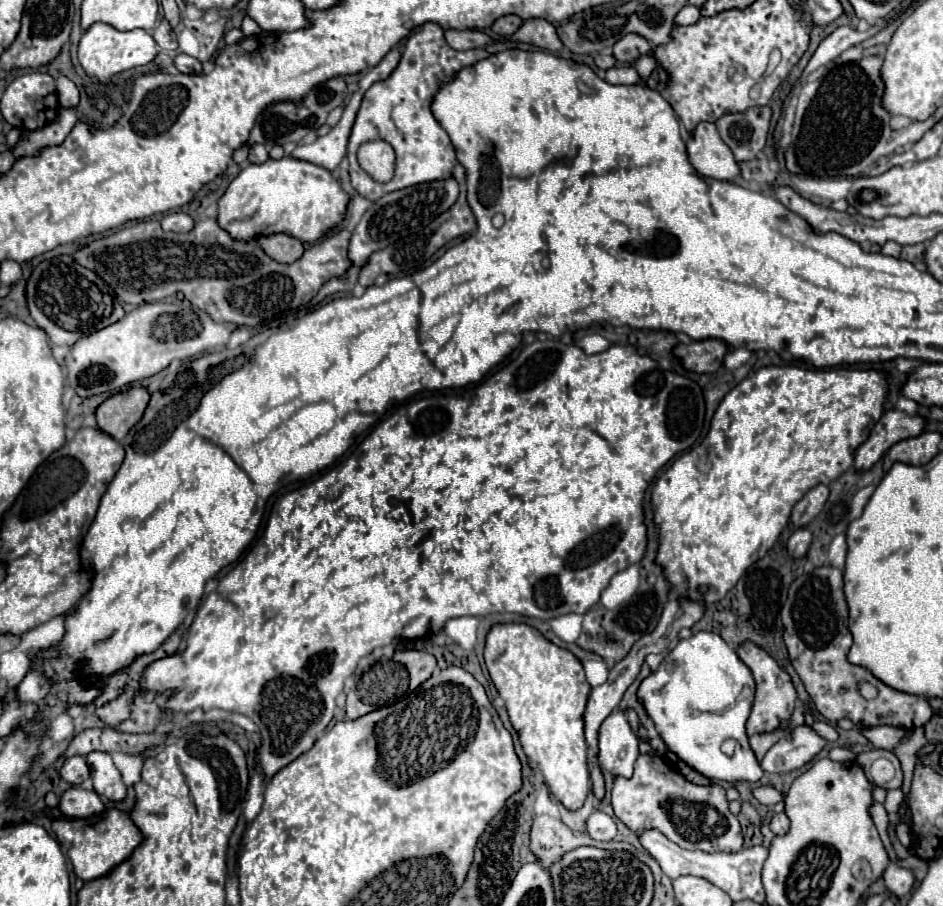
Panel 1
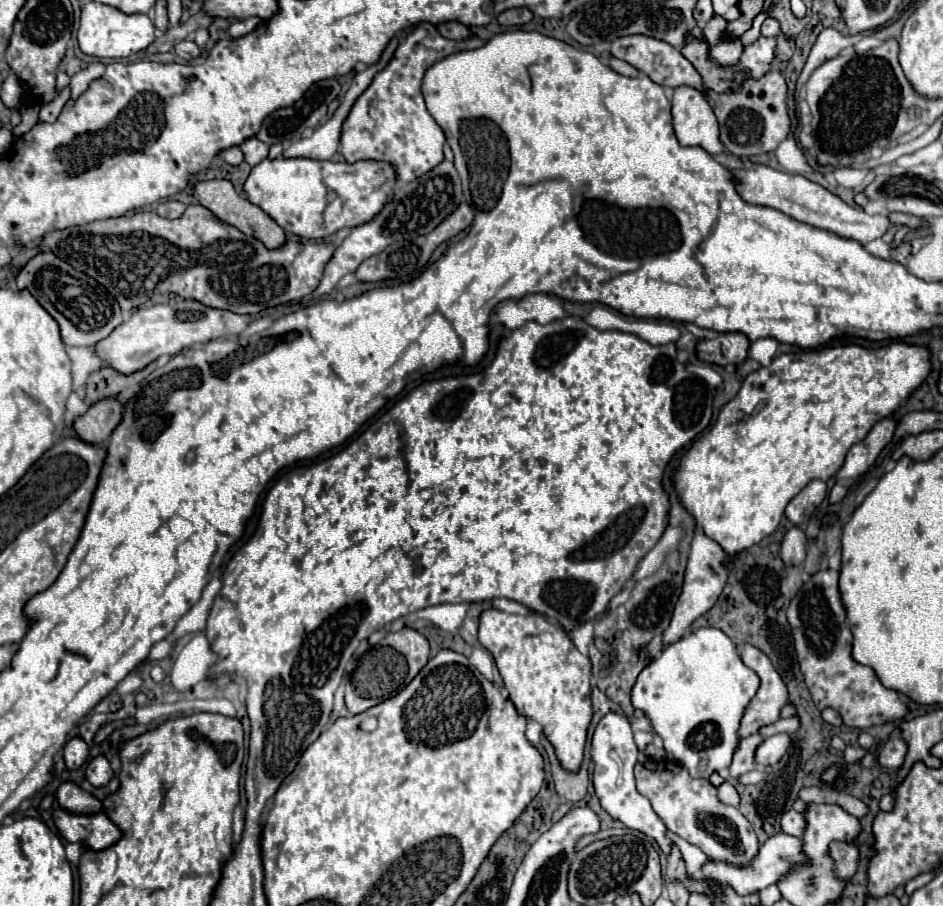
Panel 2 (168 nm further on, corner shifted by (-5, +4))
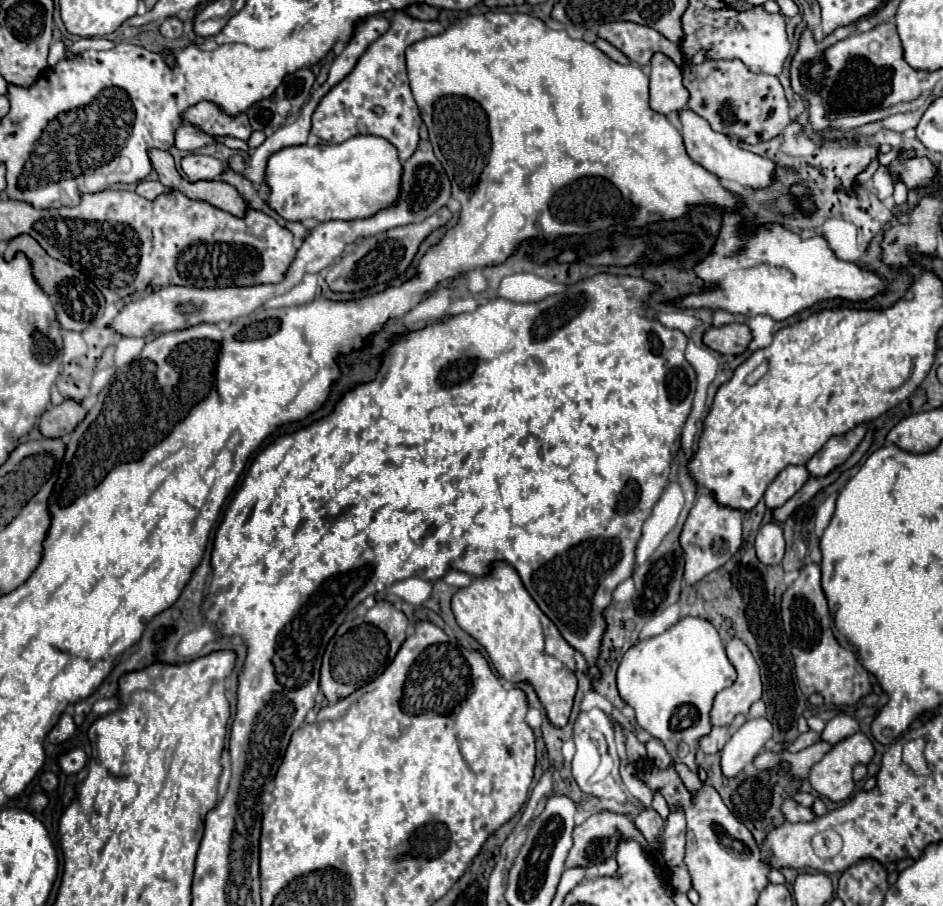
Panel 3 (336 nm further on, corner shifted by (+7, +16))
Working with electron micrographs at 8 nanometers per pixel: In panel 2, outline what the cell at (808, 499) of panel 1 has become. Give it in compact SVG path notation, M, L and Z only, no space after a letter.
M810 480L786 506L786 518L792 524L802 524L810 518L810 514L814 512L814 508L826 498L826 482L822 480Z

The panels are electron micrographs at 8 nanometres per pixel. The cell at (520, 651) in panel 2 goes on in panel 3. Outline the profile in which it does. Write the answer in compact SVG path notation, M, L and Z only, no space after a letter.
M494 564L488 576L474 578L468 588L460 588L452 598L452 612L458 626L484 646L496 672L508 684L528 682L538 694L548 720L558 728L568 724L578 688L574 674L576 650L542 614L510 564Z

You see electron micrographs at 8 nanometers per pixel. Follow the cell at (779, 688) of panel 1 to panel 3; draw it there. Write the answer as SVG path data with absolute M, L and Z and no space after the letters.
M732 638L726 644L726 654L730 662L734 664L738 678L736 682L722 690L716 700L714 708L710 712L712 726L726 726L732 724L732 720L738 714L746 714L750 706L762 698L762 678L760 668L748 650L748 646L740 638Z

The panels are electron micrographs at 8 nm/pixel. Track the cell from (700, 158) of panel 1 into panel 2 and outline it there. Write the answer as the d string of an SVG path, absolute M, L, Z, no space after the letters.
M690 86L674 88L672 126L680 144L700 146L708 154L724 154L716 116L700 90Z

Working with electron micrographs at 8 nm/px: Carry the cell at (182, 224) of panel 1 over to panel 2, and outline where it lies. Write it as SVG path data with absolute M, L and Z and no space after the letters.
M178 200L160 202L158 208L156 208L156 212L158 212L160 216L164 216L164 218L180 218L180 216L184 214L184 210L186 210L186 204L182 204L182 202L178 202Z

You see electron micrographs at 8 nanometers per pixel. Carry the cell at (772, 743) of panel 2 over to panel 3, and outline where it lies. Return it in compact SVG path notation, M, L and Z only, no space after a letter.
M750 718L724 746L722 750L722 772L724 776L736 776L746 764L754 760L754 756L762 750L762 746L772 738L772 724L764 718Z

